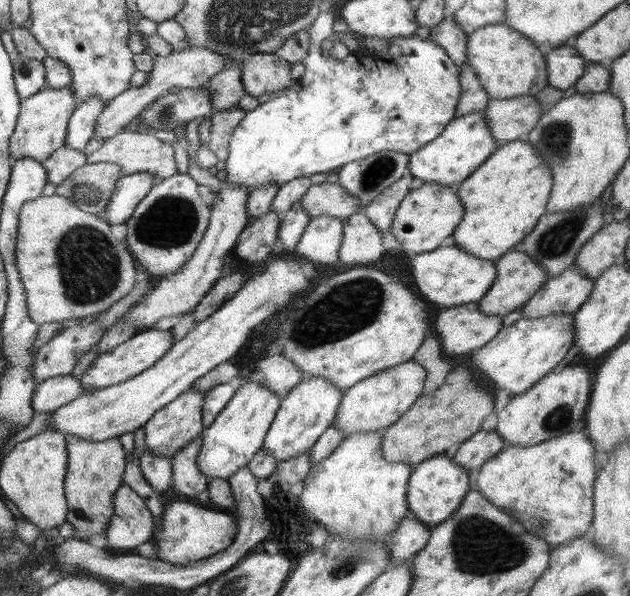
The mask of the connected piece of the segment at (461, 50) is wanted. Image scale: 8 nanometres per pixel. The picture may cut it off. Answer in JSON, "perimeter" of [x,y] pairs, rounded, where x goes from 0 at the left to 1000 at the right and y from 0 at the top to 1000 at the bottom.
{"perimeter":[[[719,29],[705,32],[702,39],[684,45],[681,67],[702,76],[705,87],[724,107],[727,116],[735,114],[741,102],[743,79],[740,77],[741,59]]]}

